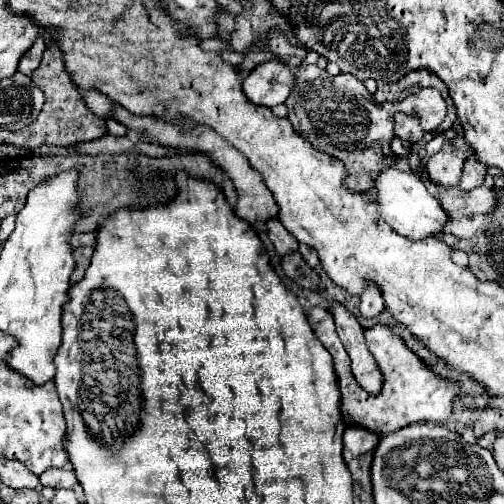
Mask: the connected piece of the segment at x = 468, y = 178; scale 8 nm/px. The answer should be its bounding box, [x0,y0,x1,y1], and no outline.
[459,157,487,191]

